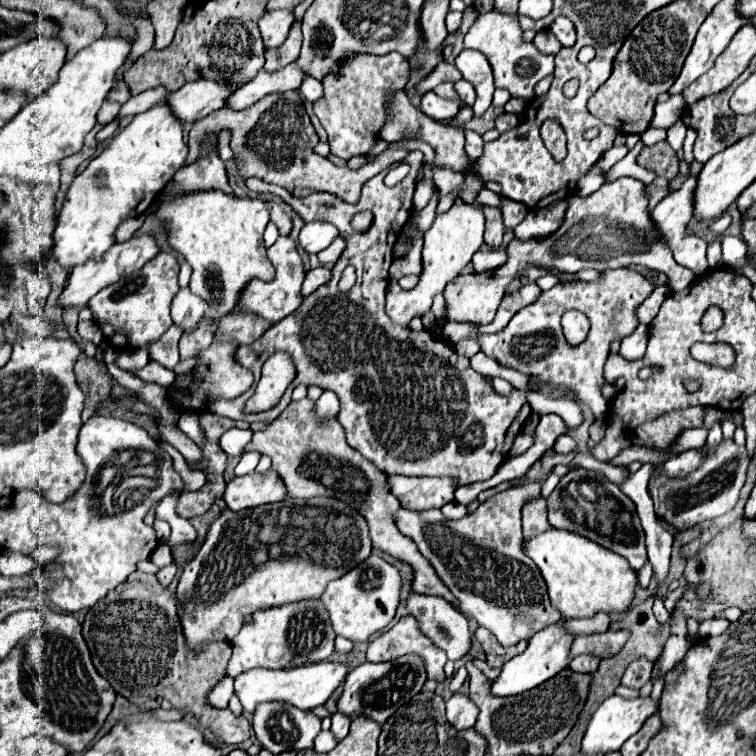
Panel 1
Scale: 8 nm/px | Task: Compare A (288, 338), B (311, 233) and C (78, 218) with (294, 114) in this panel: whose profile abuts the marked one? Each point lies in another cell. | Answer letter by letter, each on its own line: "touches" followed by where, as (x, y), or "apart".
A: touches (317, 191)
B: apart
C: touches (187, 154)

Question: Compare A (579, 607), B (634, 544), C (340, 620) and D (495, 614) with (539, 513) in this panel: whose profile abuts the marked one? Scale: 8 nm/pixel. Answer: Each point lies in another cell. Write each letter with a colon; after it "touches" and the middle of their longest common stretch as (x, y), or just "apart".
A: touches (538, 534)
B: touches (546, 514)
C: apart
D: touches (521, 515)

